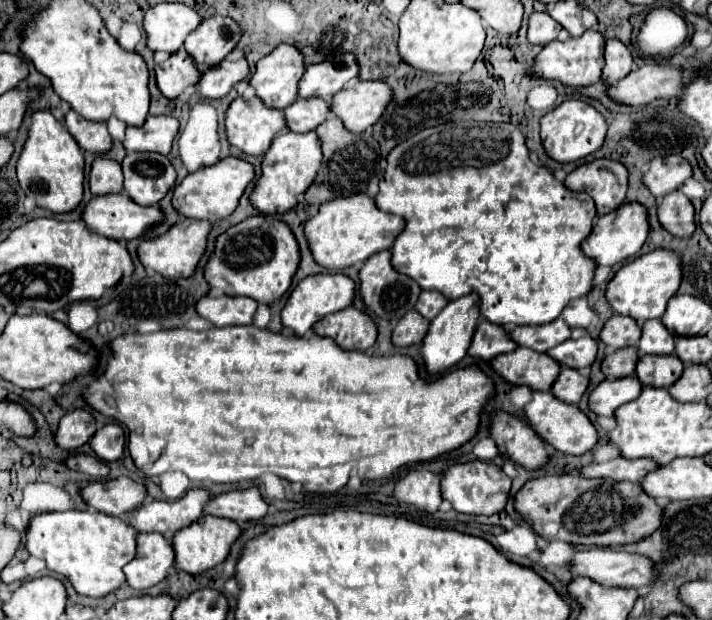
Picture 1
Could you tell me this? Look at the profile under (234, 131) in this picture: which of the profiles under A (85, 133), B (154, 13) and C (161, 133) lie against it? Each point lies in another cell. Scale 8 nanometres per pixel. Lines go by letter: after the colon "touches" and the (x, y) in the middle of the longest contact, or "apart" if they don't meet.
A: apart
B: apart
C: apart

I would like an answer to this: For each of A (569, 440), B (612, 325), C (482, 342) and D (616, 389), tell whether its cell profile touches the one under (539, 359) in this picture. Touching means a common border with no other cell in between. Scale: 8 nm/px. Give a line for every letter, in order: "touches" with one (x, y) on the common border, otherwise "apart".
A: touches (542, 390)
B: apart
C: touches (504, 353)
D: apart

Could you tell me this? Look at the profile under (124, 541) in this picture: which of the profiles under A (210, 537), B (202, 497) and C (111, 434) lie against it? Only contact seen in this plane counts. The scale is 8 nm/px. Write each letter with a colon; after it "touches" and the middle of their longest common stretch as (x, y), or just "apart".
A: apart
B: touches (133, 527)
C: apart

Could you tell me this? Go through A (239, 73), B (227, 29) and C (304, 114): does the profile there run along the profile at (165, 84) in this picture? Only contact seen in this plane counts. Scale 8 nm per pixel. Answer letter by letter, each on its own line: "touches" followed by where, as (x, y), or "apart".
A: touches (198, 81)
B: touches (193, 59)
C: apart

